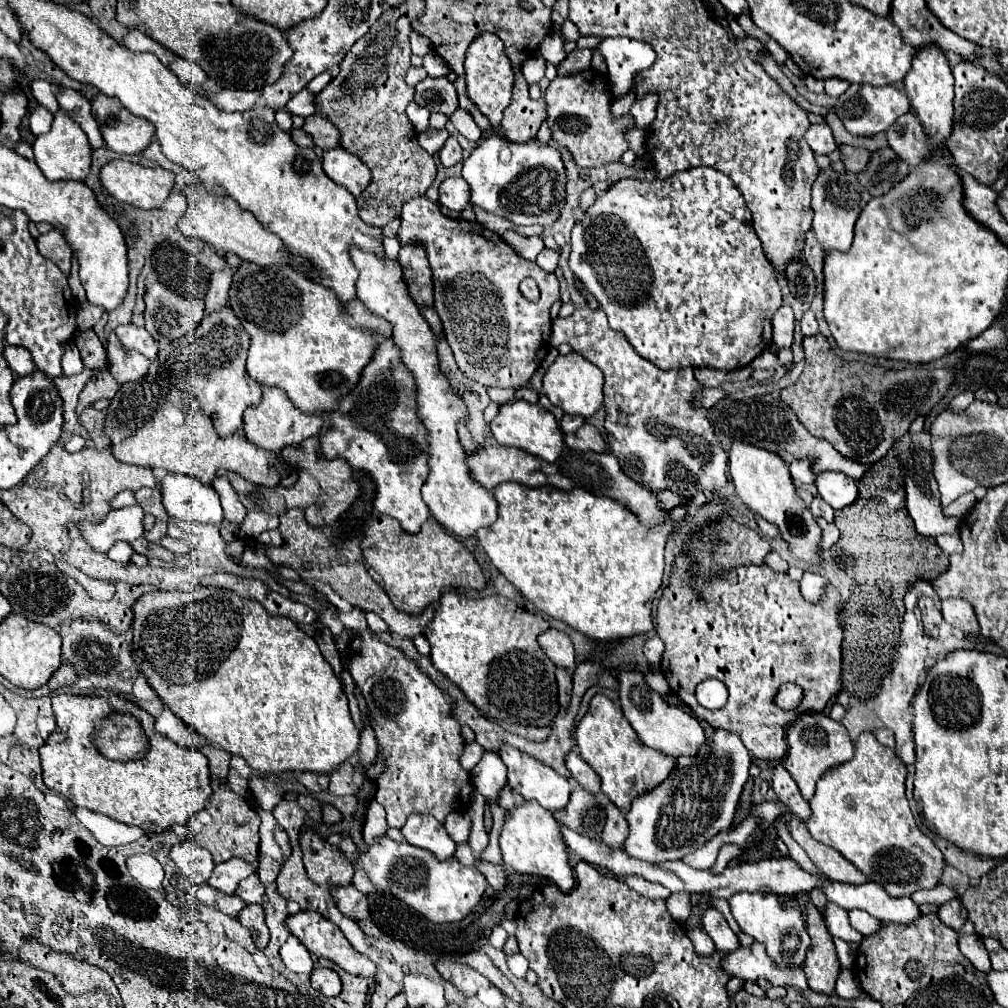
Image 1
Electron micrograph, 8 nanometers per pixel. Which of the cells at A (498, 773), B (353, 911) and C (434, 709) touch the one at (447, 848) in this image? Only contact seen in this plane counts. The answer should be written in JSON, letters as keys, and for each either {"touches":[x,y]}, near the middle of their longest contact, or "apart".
{"A":"apart","B":"apart","C":{"touches":[422,812]}}

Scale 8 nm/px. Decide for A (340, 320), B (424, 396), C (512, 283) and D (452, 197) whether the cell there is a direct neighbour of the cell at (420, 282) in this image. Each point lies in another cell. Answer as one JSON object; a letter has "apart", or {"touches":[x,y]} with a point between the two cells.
{"A":"apart","B":{"touches":[406,284]},"C":{"touches":[429,266]},"D":"apart"}

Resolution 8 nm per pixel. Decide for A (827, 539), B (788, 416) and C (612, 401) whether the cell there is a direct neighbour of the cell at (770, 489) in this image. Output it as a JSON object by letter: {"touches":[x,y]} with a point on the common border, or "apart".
{"A":{"touches":[820,535]},"B":{"touches":[762,448]},"C":{"touches":[728,463]}}

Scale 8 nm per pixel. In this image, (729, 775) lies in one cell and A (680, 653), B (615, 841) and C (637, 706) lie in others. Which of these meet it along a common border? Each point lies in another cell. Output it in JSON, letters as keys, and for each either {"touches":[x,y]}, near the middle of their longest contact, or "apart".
{"A":{"touches":[739,738]},"B":{"touches":[627,829]},"C":{"touches":[694,756]}}

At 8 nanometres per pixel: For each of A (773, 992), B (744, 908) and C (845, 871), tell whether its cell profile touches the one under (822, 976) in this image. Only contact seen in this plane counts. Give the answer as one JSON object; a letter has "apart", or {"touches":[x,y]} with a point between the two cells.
{"A":"apart","B":{"touches":[808,937]},"C":"apart"}

